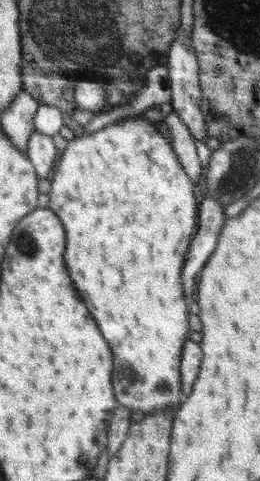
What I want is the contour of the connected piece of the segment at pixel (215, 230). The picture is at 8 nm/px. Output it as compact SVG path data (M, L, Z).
M214 197L200 198L198 226L188 250L188 259L182 269L182 283L186 289L186 299L192 297L196 277L206 265L208 257L214 253L218 236L226 220L224 208L220 207L220 203Z

